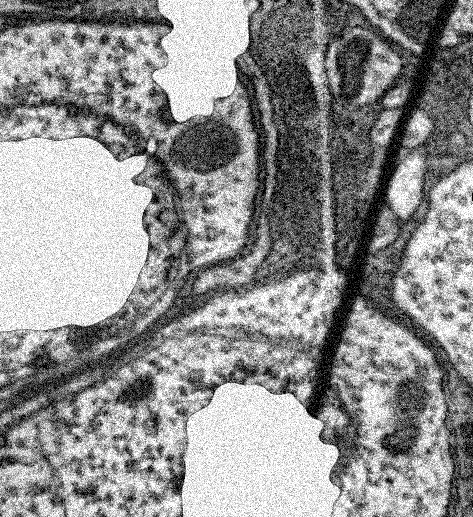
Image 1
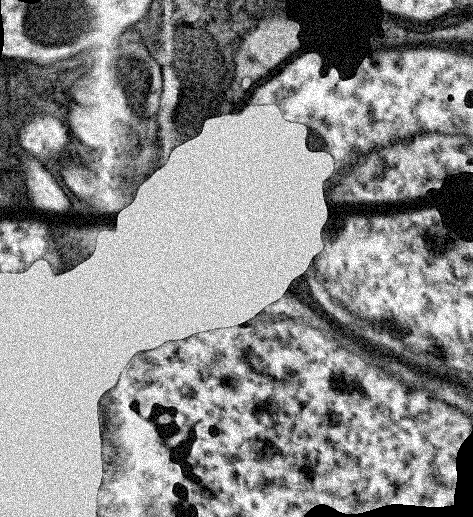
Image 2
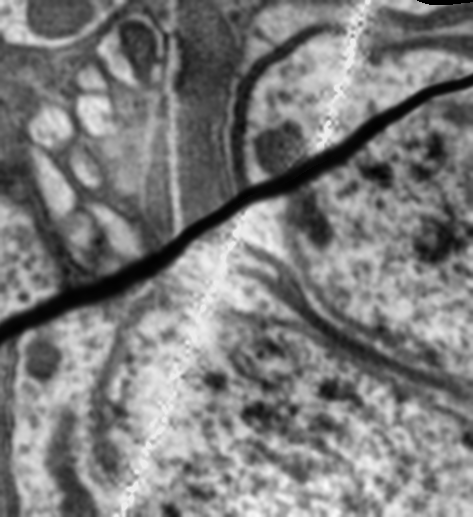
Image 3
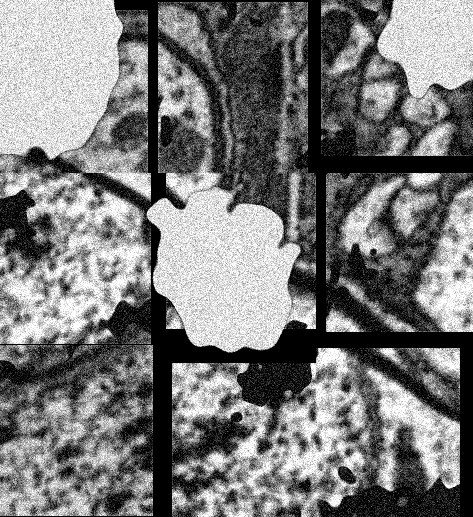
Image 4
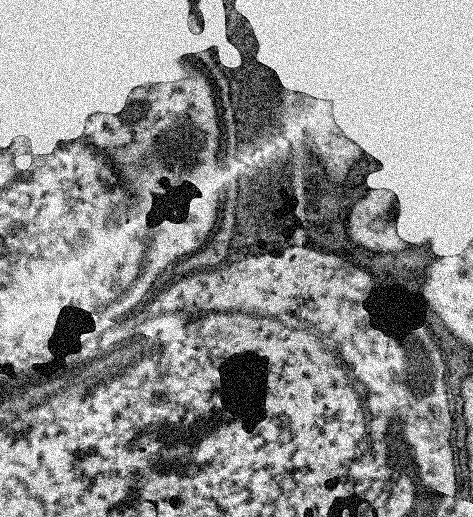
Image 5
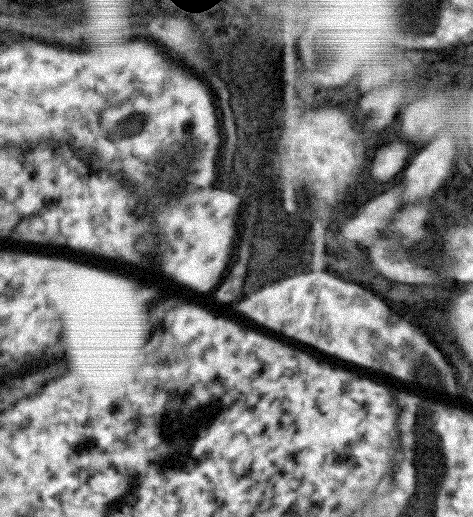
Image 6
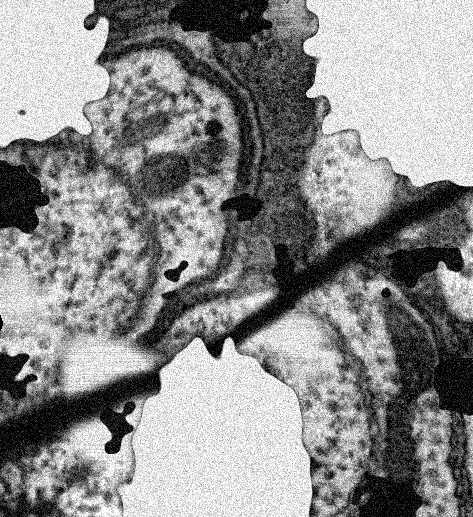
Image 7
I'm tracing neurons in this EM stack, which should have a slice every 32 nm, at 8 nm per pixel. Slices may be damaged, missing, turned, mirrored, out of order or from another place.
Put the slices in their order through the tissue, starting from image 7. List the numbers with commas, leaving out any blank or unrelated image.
7, 6, 5, 4, 3, 2, 1

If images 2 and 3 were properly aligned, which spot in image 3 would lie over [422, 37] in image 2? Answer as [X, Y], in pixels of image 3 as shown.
[422, 32]

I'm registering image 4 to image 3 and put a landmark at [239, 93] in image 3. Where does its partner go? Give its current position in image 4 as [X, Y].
[220, 97]

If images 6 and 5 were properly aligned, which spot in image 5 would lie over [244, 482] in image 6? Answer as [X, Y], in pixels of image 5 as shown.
[245, 493]

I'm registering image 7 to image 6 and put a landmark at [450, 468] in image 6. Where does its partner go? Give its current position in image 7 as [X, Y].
[423, 475]

